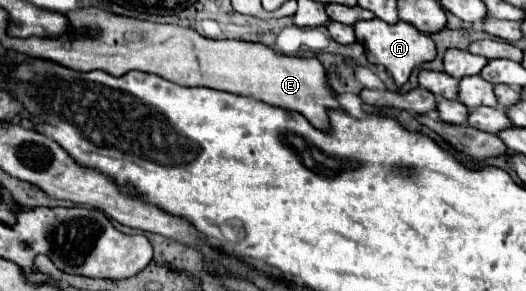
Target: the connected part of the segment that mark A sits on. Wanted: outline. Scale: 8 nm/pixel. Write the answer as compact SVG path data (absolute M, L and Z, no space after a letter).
M382 19L358 21L358 23L354 23L354 33L356 33L356 41L360 45L364 45L368 61L376 63L376 65L384 65L392 73L398 87L408 81L412 69L418 63L430 61L436 55L436 47L434 47L434 41L430 39L430 35L418 31L414 25L404 23L404 21L398 21L394 25L384 23Z

